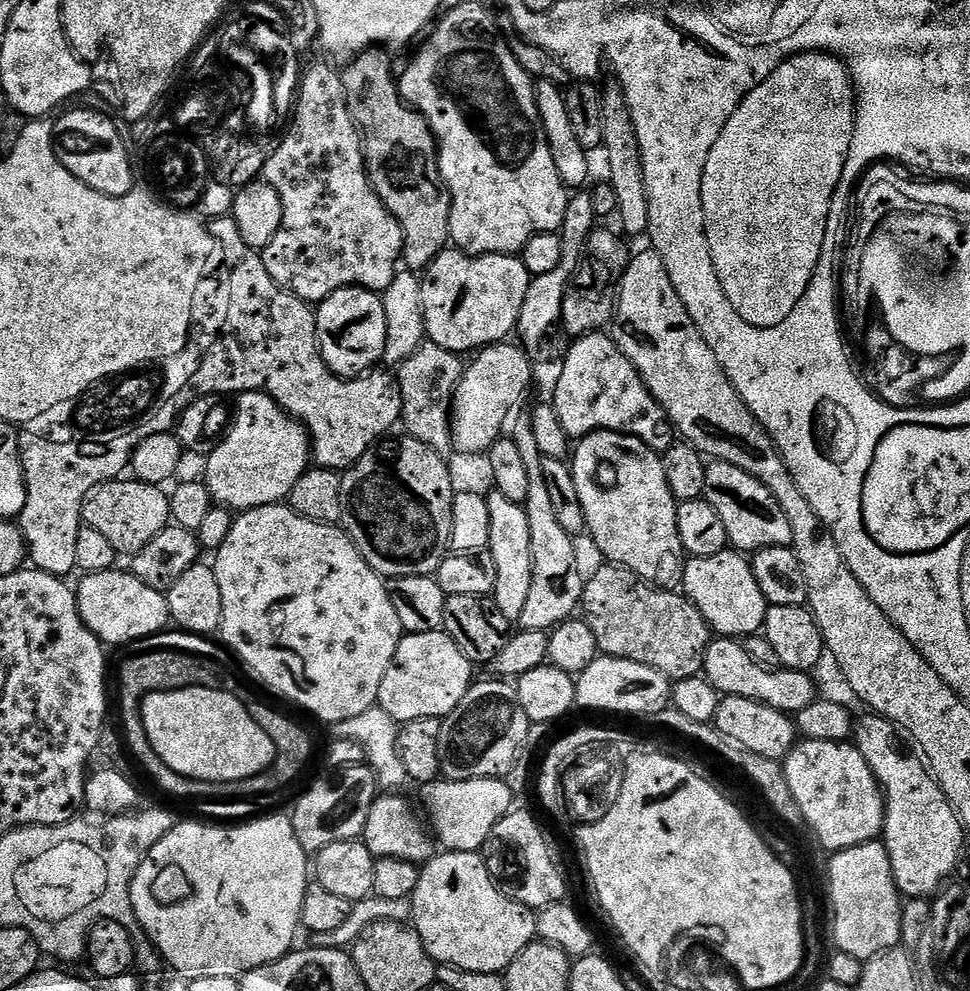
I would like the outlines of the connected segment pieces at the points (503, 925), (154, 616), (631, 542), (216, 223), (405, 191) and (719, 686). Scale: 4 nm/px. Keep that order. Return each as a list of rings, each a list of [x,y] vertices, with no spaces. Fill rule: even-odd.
[[[444,850],[433,856],[427,864],[423,865],[423,867],[419,869],[417,886],[412,892],[410,903],[412,905],[412,919],[410,921],[411,927],[415,928],[416,933],[420,935],[422,942],[426,946],[426,950],[430,955],[432,955],[432,958],[436,961],[437,965],[440,966],[461,968],[467,972],[494,972],[500,974],[507,970],[510,966],[510,962],[514,962],[514,958],[518,958],[518,954],[522,954],[522,950],[526,950],[526,946],[533,943],[538,936],[536,931],[537,913],[524,904],[514,902],[501,890],[501,888],[499,888],[496,881],[493,880],[492,875],[490,874],[487,860],[484,859],[483,855],[481,855],[479,851],[454,852]]]
[[[120,571],[89,572],[79,577],[80,585],[74,588],[82,622],[105,646],[144,640],[170,624],[167,595],[146,586],[131,571]]]
[[[603,430],[591,432],[588,436],[579,437],[577,444],[580,445],[577,448],[575,445],[574,451],[570,456],[574,486],[578,490],[578,498],[582,501],[587,535],[591,536],[594,542],[597,543],[599,550],[604,555],[605,561],[611,562],[613,565],[621,568],[628,568],[634,575],[640,577],[641,581],[647,582],[661,590],[679,589],[684,582],[686,553],[682,546],[682,538],[678,538],[678,518],[676,517],[676,505],[678,501],[674,498],[674,494],[666,482],[666,470],[664,469],[661,453],[650,450],[638,438],[634,438],[633,436],[624,436],[620,432],[606,432]]]
[[[221,214],[215,217],[207,225],[207,230],[216,239],[217,249],[229,255],[222,261],[222,264],[230,270],[230,290],[232,290],[232,304],[230,306],[232,308],[230,308],[230,316],[228,316],[228,322],[226,322],[228,327],[217,331],[216,336],[219,337],[219,340],[214,341],[209,346],[202,365],[198,367],[197,360],[188,358],[186,354],[177,357],[174,367],[184,374],[176,373],[174,381],[169,386],[167,383],[163,387],[161,393],[161,401],[165,403],[163,406],[146,406],[146,410],[138,412],[138,416],[142,418],[142,426],[130,426],[130,428],[134,428],[132,432],[116,430],[116,432],[112,432],[112,436],[98,438],[96,442],[90,442],[90,444],[82,444],[82,446],[74,444],[74,446],[60,448],[54,442],[54,436],[58,436],[60,432],[54,430],[52,412],[34,418],[29,424],[23,425],[18,432],[20,437],[20,461],[23,467],[32,464],[32,460],[36,460],[36,464],[48,464],[48,472],[56,472],[56,468],[64,468],[64,464],[76,464],[76,472],[84,472],[84,476],[88,476],[88,480],[80,480],[80,488],[89,488],[93,492],[98,485],[125,475],[126,469],[132,463],[134,450],[142,441],[159,432],[173,431],[178,420],[178,408],[168,404],[168,402],[178,397],[189,384],[191,390],[196,392],[194,394],[199,397],[207,395],[227,396],[226,394],[236,396],[242,392],[256,391],[264,391],[272,396],[280,408],[292,416],[293,419],[299,420],[308,429],[310,452],[315,463],[321,468],[336,470],[351,468],[356,461],[362,458],[362,454],[366,454],[376,447],[381,438],[387,437],[391,433],[388,431],[395,424],[397,426],[401,423],[404,404],[400,389],[393,386],[393,377],[391,375],[388,377],[386,373],[380,372],[381,370],[373,370],[355,378],[341,379],[339,381],[340,392],[342,395],[348,396],[348,404],[336,400],[338,377],[328,370],[326,362],[320,357],[320,346],[316,342],[316,314],[313,305],[308,304],[305,300],[298,299],[284,288],[280,288],[278,282],[274,282],[274,278],[270,278],[270,274],[264,265],[263,255],[257,249],[246,246],[246,242],[242,242],[242,234],[238,234],[238,226],[233,222],[231,215]],[[116,448],[120,448],[120,465],[123,468],[116,468]],[[96,452],[100,452],[100,460],[104,460],[104,464],[108,464],[108,468],[104,468],[104,472],[96,472],[96,476],[100,476],[100,483],[92,480],[92,464],[96,464]]]
[[[379,47],[369,48],[361,52],[343,69],[344,89],[348,99],[348,109],[356,127],[363,133],[364,167],[372,189],[380,195],[380,200],[394,214],[394,218],[404,231],[403,263],[412,272],[420,274],[429,268],[436,260],[436,255],[449,247],[450,214],[452,213],[452,198],[448,189],[440,179],[440,161],[438,159],[438,145],[432,127],[421,113],[405,104],[400,99],[400,89],[397,77],[392,77],[392,60],[387,51]]]
[[[716,638],[709,644],[704,659],[702,673],[705,680],[718,690],[721,697],[741,696],[754,702],[762,702],[766,706],[774,706],[774,710],[795,714],[806,710],[818,699],[816,684],[807,671],[788,669],[783,666],[767,668],[758,666],[750,654],[746,654],[743,643],[736,638]]]

